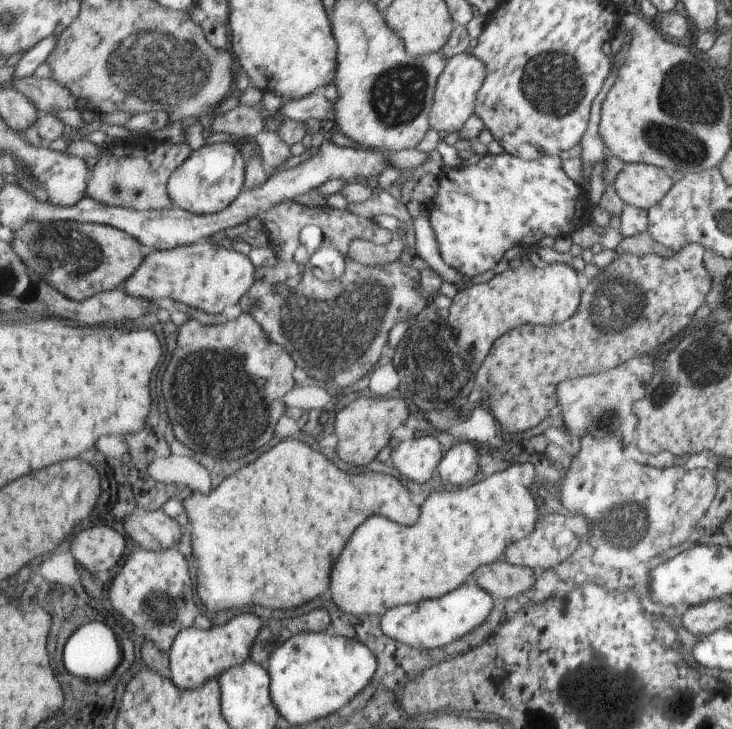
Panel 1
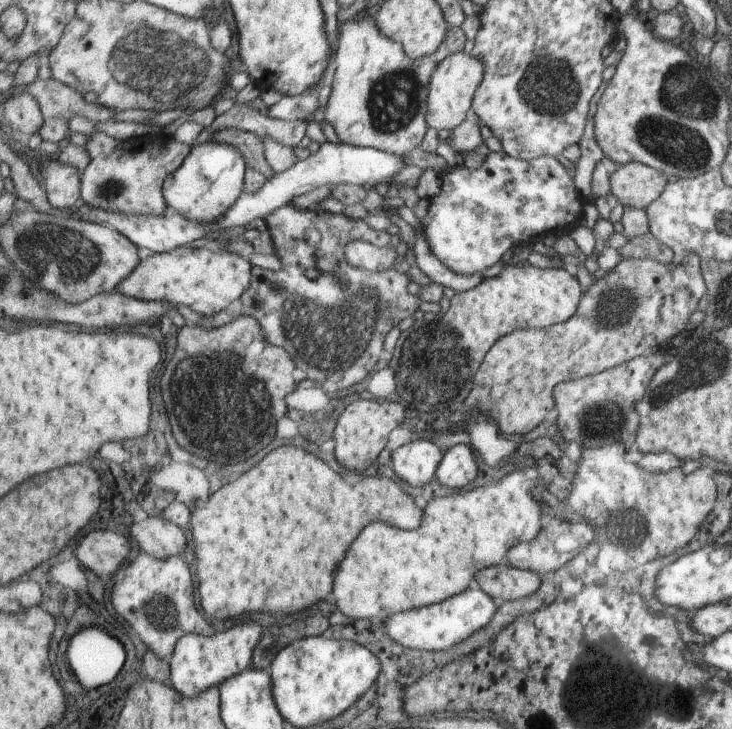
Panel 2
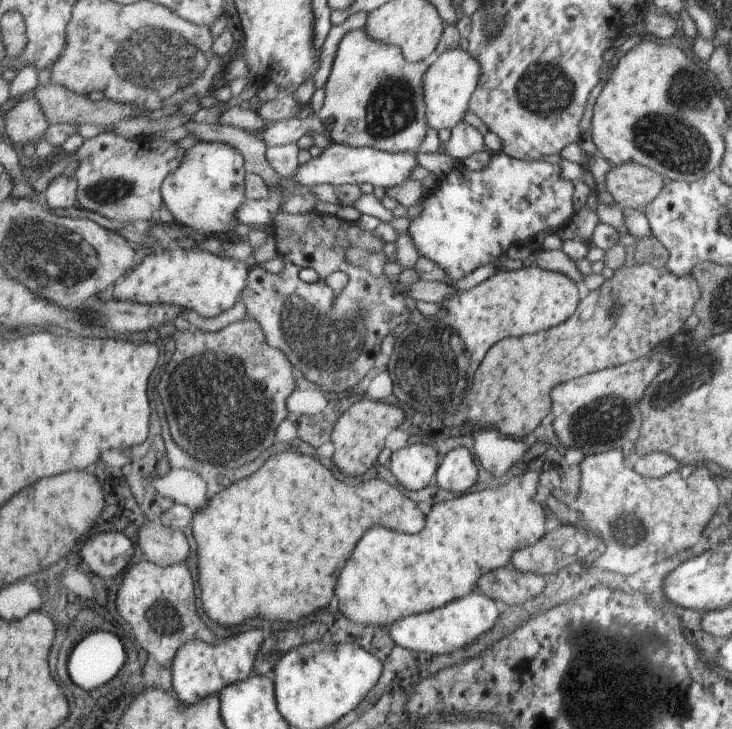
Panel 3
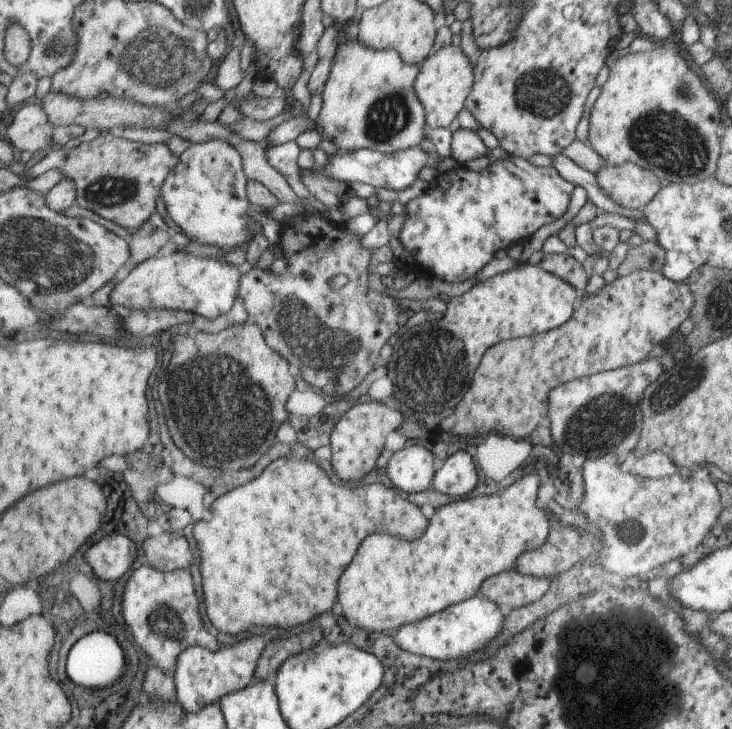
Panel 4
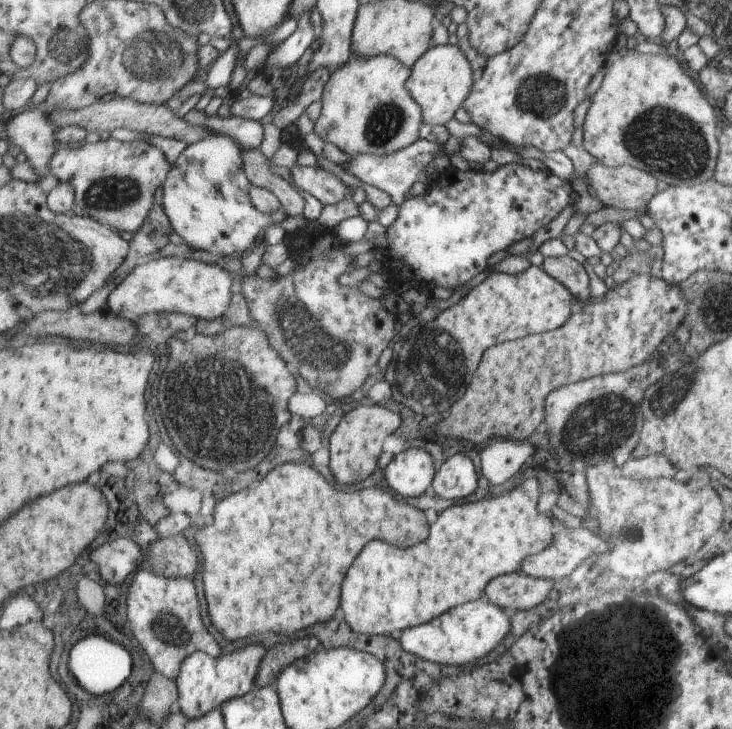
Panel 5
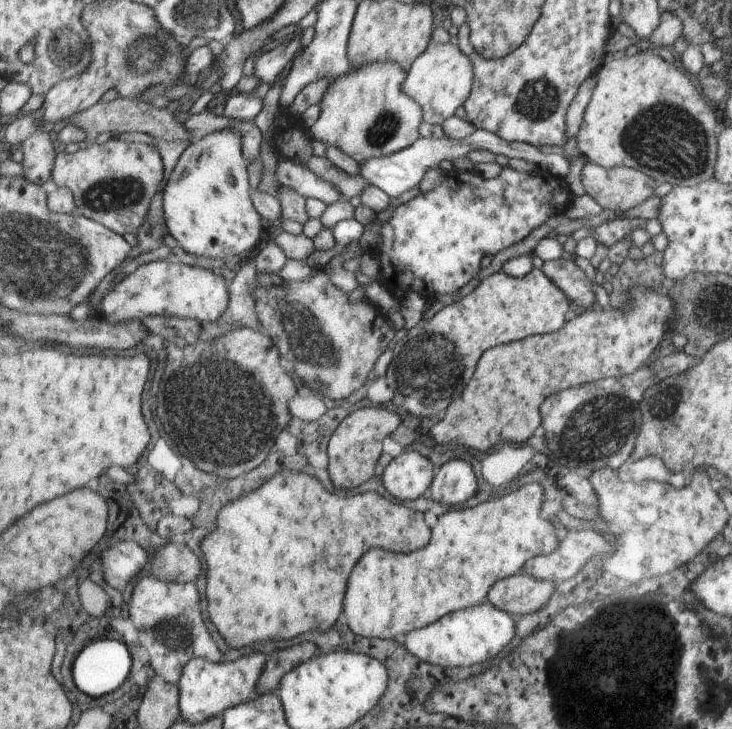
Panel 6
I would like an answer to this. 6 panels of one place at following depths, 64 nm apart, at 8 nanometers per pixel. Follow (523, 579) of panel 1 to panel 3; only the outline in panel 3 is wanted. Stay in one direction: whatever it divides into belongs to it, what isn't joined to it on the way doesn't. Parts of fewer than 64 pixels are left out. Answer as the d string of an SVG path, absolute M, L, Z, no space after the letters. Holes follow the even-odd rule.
M513 566L494 570L481 578L477 590L494 600L501 600L508 606L518 606L540 597L548 589L542 575L519 571Z

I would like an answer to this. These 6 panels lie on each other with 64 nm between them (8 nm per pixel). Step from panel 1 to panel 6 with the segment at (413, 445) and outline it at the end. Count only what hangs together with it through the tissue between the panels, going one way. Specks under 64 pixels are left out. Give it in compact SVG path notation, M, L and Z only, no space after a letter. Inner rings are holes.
M410 450L393 457L383 470L382 484L390 496L396 499L416 500L428 495L432 476L432 461Z

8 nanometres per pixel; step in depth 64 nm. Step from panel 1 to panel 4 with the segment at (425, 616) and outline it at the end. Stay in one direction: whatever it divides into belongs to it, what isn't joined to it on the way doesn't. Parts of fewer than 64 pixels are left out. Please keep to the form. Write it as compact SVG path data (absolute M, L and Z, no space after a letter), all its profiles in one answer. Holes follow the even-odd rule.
M482 594L449 606L433 617L424 618L420 622L412 622L398 629L396 640L406 651L422 655L434 660L450 660L462 658L472 652L484 648L492 638L497 640L505 630L505 617L500 612L497 603L492 602Z

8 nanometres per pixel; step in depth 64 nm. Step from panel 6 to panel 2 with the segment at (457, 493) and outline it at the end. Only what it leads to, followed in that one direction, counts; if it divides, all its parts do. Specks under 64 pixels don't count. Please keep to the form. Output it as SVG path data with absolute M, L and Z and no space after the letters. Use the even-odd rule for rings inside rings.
M459 444L448 449L437 470L436 486L464 488L478 474L478 464L470 445Z

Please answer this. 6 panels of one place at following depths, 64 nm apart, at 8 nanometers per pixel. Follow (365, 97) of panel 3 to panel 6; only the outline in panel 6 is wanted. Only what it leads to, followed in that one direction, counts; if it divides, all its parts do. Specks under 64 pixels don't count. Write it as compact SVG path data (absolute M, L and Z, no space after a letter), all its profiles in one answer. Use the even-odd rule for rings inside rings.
M375 62L372 66L362 66L358 70L350 69L346 76L340 76L329 82L328 92L320 102L321 114L310 132L316 140L327 142L328 146L340 148L344 154L356 162L366 162L370 158L390 156L418 140L418 126L422 122L421 105L404 91L408 72L397 62Z

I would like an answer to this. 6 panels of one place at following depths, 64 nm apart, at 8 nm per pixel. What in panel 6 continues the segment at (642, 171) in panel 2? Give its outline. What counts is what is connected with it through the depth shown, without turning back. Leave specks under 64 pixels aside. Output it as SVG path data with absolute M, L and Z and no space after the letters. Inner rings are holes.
M590 161L585 162L580 180L584 186L585 194L590 198L595 198L603 209L610 208L610 210L630 210L630 208L646 202L654 195L654 190L658 185L655 179L650 178L650 175L644 174L641 170L627 166L617 166L612 169Z

